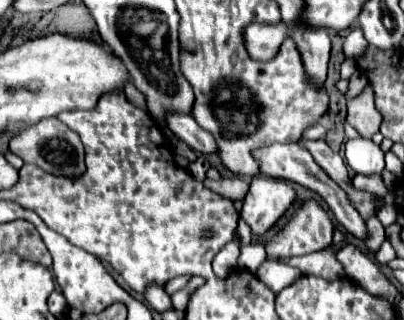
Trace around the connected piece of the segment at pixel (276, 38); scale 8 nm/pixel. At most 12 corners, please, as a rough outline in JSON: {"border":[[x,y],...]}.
{"border":[[250,25],[246,45],[252,59],[272,59],[288,29]]}

